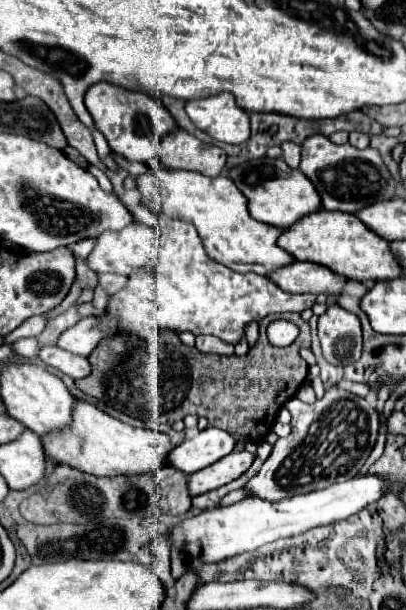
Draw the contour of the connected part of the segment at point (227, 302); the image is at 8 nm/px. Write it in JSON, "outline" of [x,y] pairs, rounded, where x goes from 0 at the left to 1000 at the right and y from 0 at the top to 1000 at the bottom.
{"outline":[[[387,354],[387,361],[406,413],[406,423],[392,433],[401,439],[382,449],[328,449],[308,472],[268,489],[264,511],[249,521],[214,518],[195,525],[180,538],[150,548],[140,561],[145,570],[190,584],[219,584],[219,577],[229,577],[229,570],[239,570],[239,564],[288,538],[357,551],[367,541],[421,541],[436,525],[446,525],[446,544],[475,544],[480,551],[515,548],[559,564],[584,564],[613,528],[638,528],[677,511],[746,511],[776,498],[781,485],[771,482],[707,482],[648,452],[589,449],[515,426],[475,367],[416,354]]]}

